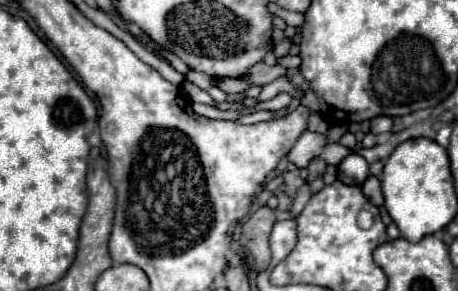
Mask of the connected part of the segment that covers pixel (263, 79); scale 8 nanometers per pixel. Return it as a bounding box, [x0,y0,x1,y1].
[243,63,287,85]

